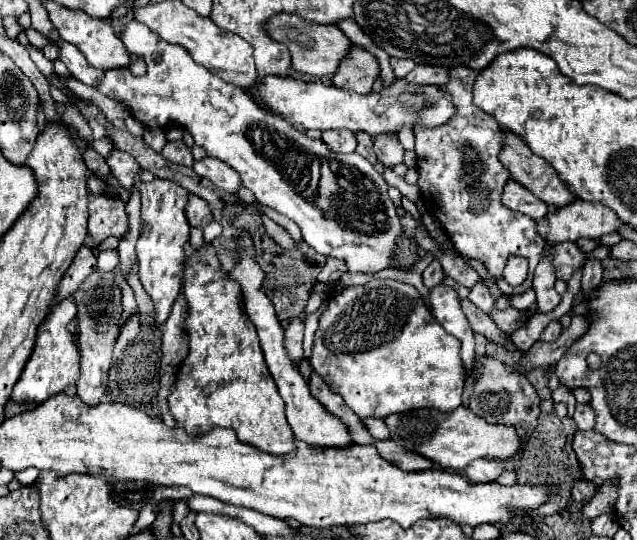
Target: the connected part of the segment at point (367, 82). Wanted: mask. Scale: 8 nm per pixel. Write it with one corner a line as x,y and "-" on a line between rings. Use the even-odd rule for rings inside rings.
352,45
350,55
340,63
338,73
332,77
332,85
354,93
370,93
374,79
380,75
380,67
374,55
362,47

